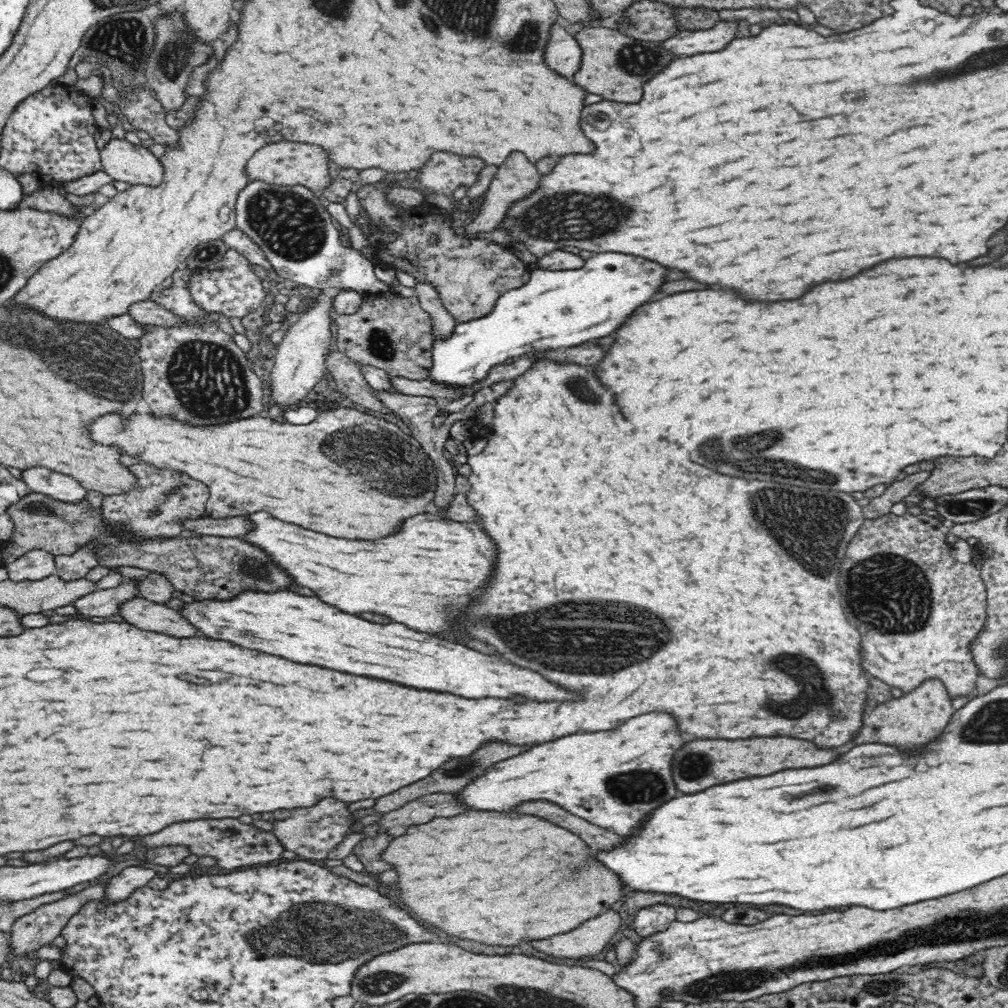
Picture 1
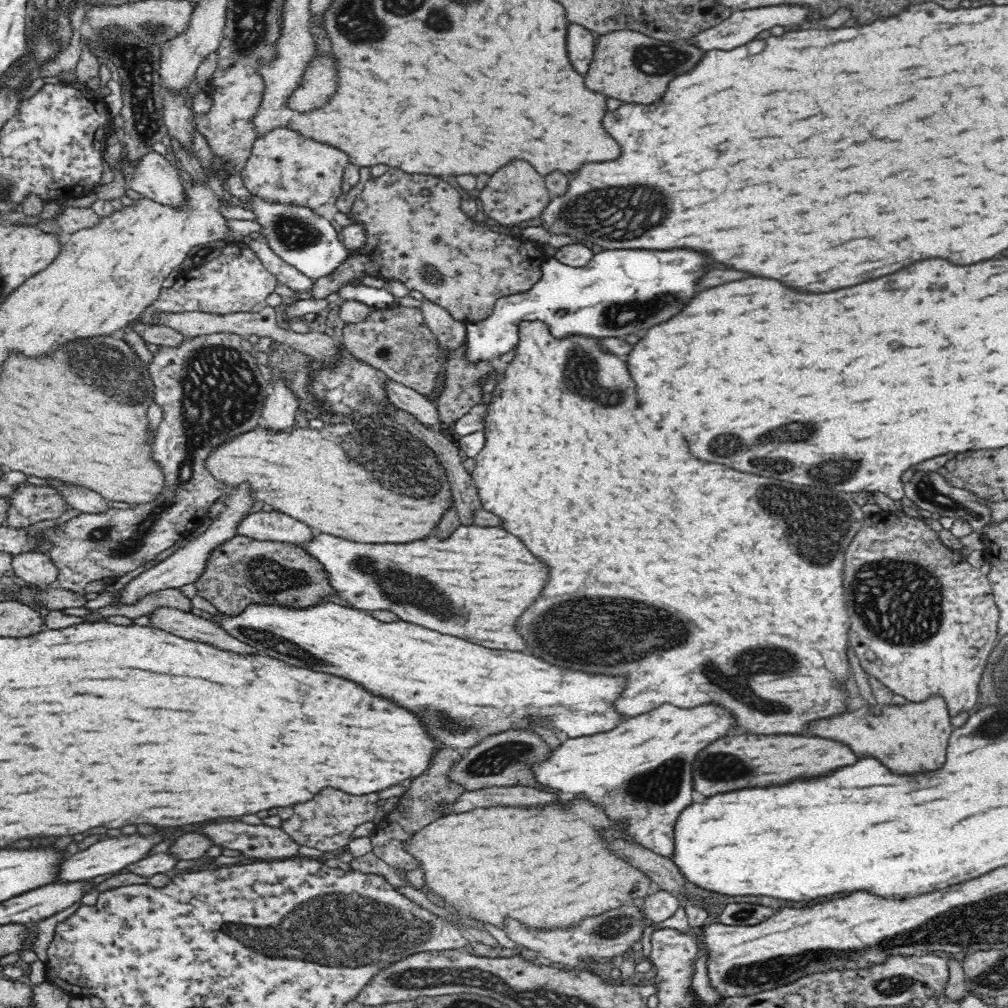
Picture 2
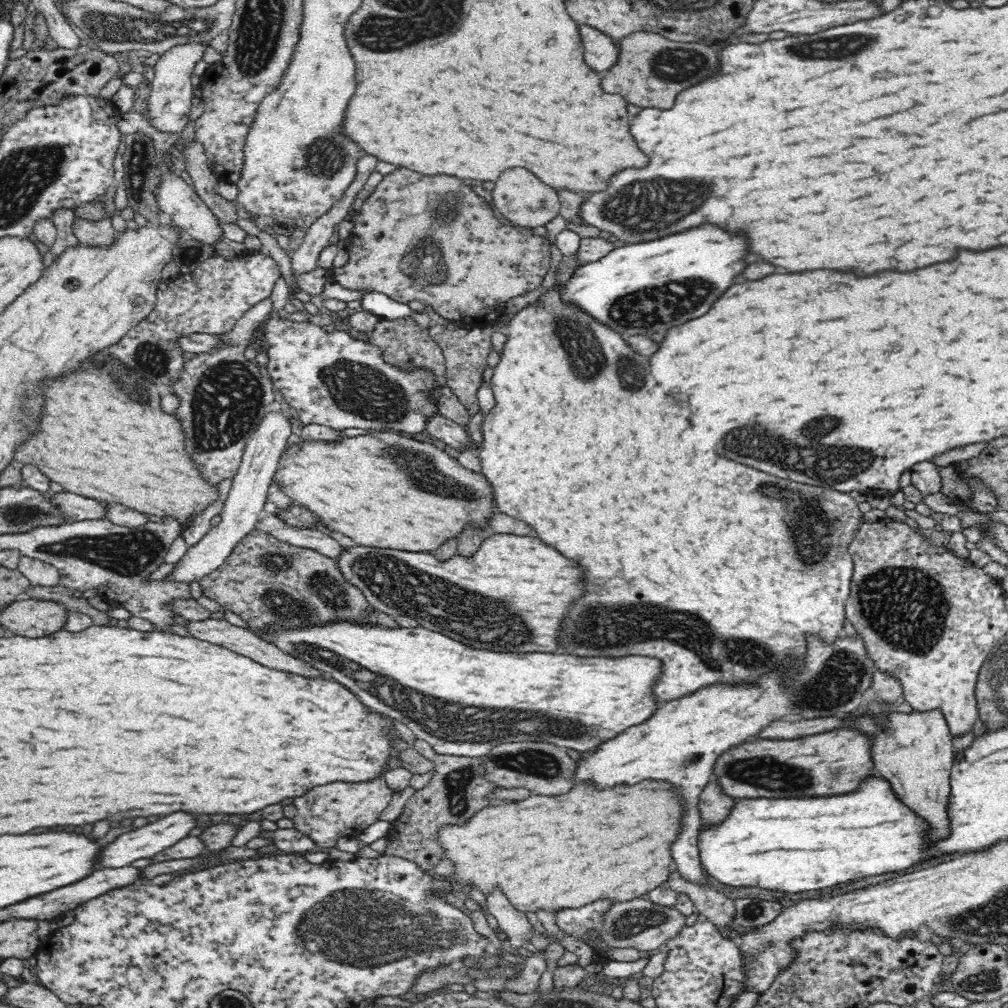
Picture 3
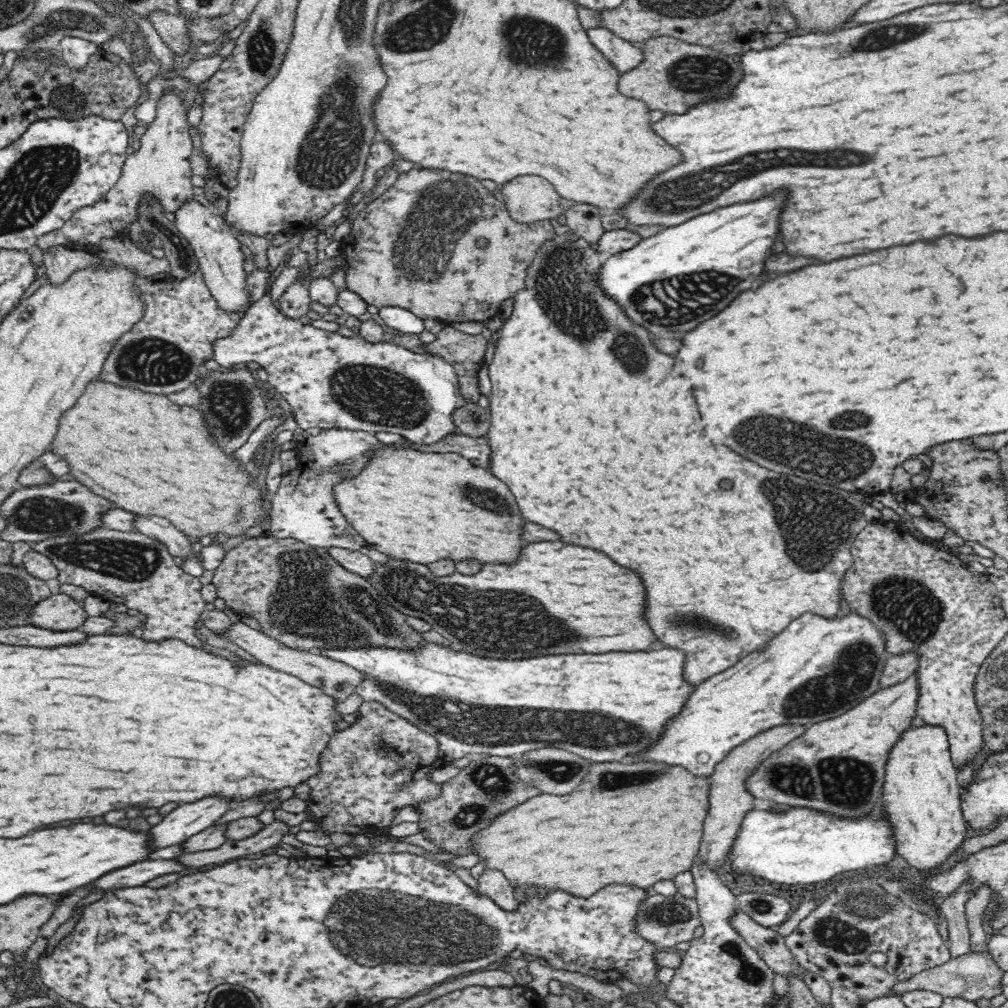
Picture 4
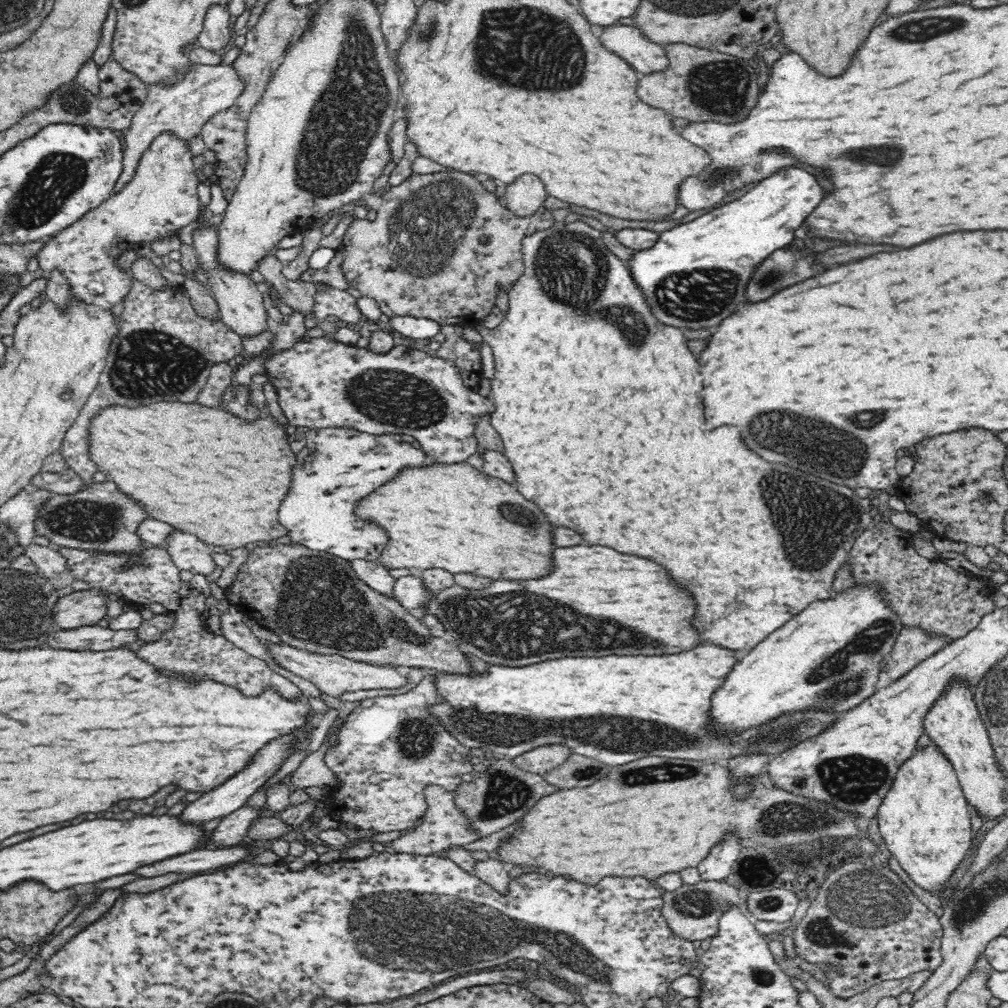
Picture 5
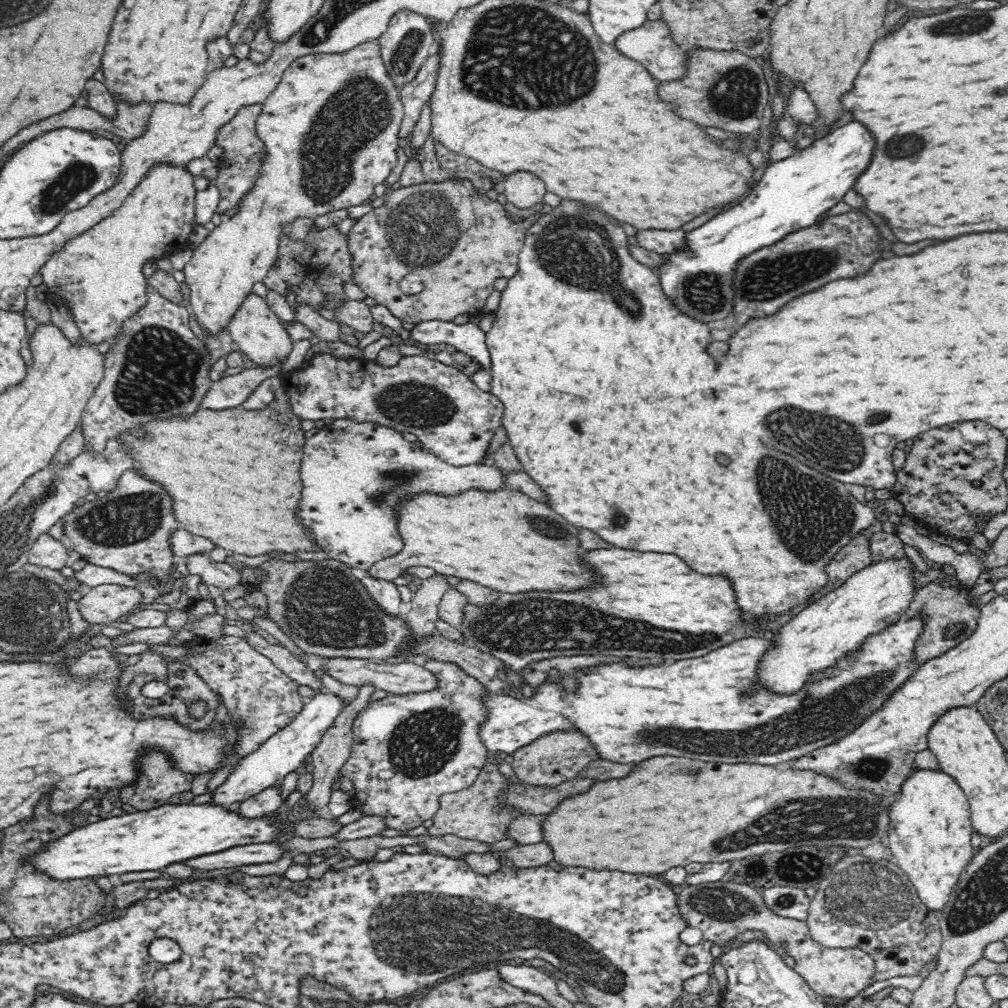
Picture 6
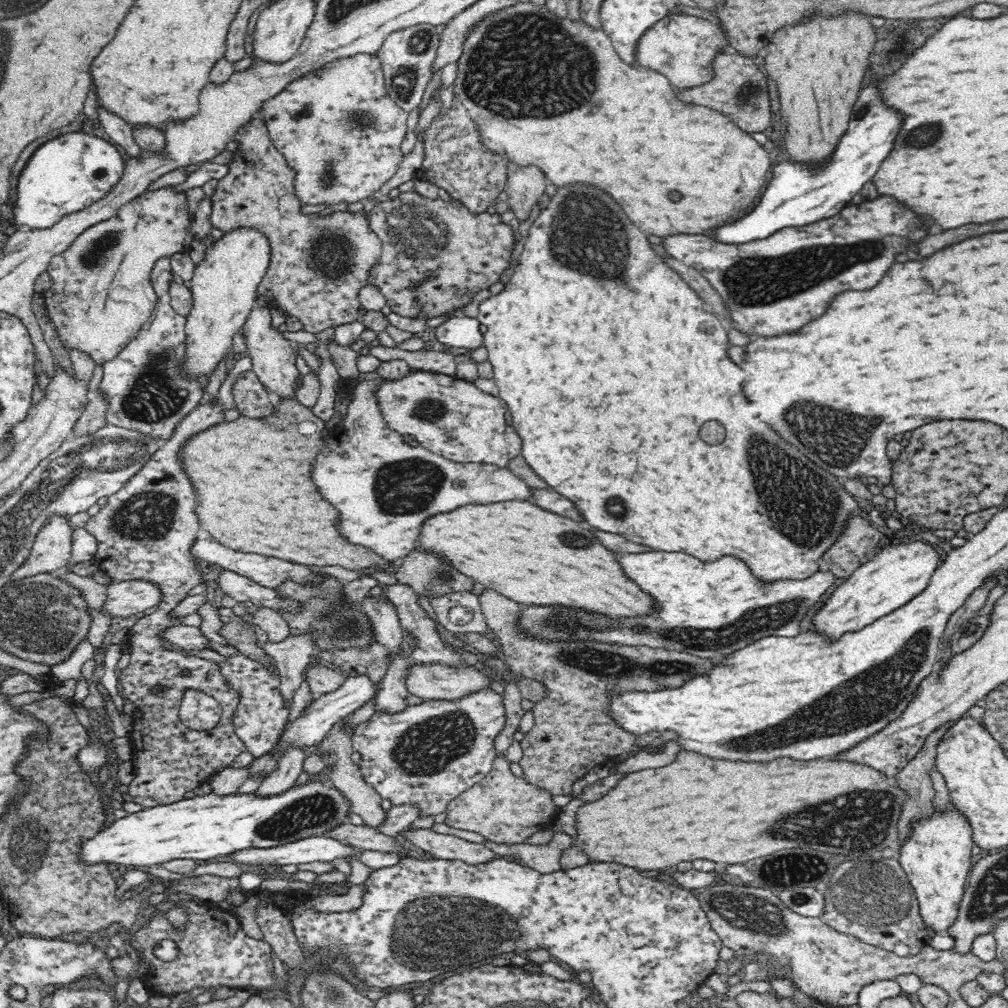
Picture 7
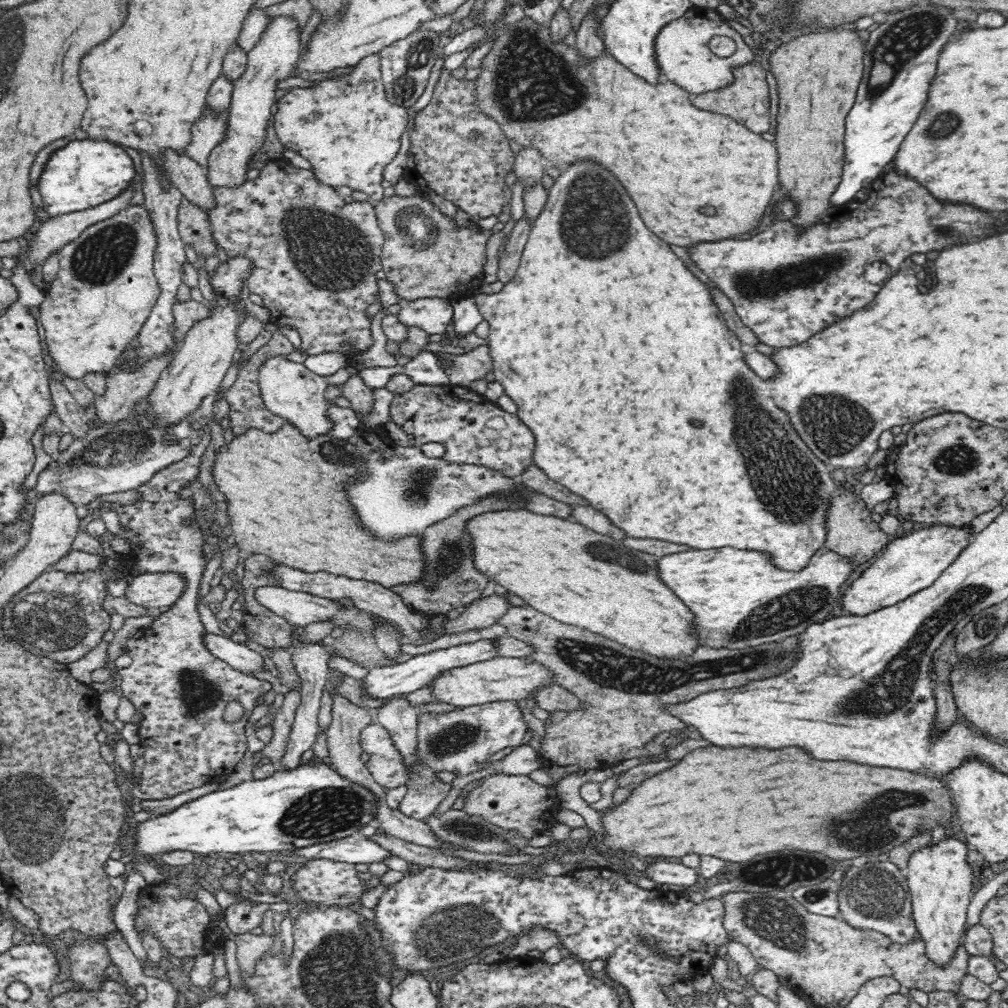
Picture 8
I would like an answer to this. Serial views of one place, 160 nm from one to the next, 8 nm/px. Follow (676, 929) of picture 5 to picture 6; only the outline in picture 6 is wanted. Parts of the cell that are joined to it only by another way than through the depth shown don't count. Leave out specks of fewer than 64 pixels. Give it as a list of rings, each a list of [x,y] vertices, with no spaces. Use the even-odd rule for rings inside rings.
[[[702,882],[702,884],[690,884],[680,889],[680,893],[676,893],[677,908],[681,912],[682,919],[686,921],[688,927],[697,928],[702,933],[704,940],[711,943],[716,942],[718,945],[725,945],[724,950],[728,950],[731,946],[726,946],[730,940],[736,938],[738,934],[746,930],[760,930],[764,932],[764,940],[771,946],[780,946],[786,949],[785,954],[789,954],[796,961],[793,969],[806,982],[806,984],[820,996],[836,996],[836,998],[851,999],[860,994],[866,986],[873,983],[875,974],[875,963],[868,953],[850,948],[841,950],[840,948],[825,948],[818,945],[818,942],[810,937],[810,932],[806,921],[791,920],[790,918],[782,918],[773,914],[766,906],[760,891],[756,891],[754,887],[747,884],[736,882]]]

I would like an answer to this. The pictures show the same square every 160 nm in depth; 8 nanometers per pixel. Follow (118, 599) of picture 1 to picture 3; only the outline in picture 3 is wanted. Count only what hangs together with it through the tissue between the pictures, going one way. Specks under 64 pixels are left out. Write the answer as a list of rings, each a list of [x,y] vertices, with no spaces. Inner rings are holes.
[[[273,406],[269,412],[266,412],[264,419],[260,422],[259,428],[256,428],[254,436],[250,438],[242,464],[238,468],[238,474],[232,480],[232,490],[224,502],[220,514],[220,522],[212,526],[210,530],[195,544],[186,548],[186,553],[176,562],[172,572],[164,576],[164,583],[168,581],[180,581],[189,584],[196,582],[208,576],[212,571],[217,570],[232,553],[232,550],[238,542],[250,532],[256,529],[256,522],[262,517],[264,504],[267,502],[268,486],[273,482],[272,476],[276,474],[278,458],[283,456],[282,452],[286,450],[288,438],[292,434],[292,423],[290,416],[278,406]]]

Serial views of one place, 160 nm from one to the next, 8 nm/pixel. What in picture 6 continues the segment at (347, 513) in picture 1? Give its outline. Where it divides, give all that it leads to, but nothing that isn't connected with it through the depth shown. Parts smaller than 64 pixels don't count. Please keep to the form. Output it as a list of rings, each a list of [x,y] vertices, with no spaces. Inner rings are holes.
[[[505,488],[490,493],[480,489],[466,490],[456,495],[415,493],[407,495],[396,508],[398,533],[404,543],[403,550],[394,557],[384,558],[368,572],[375,578],[394,580],[402,571],[412,567],[428,567],[436,573],[454,576],[486,585],[499,592],[526,592],[526,590],[578,590],[592,584],[592,576],[580,566],[580,542],[576,528],[552,512],[544,502]]]

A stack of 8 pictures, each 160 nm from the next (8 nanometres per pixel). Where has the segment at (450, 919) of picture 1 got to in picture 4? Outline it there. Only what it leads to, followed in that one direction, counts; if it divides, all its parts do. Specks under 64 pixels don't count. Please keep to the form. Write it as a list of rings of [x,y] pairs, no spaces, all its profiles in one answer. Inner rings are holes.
[[[590,761],[588,774],[584,776],[584,780],[578,784],[574,792],[562,796],[540,793],[538,796],[529,798],[526,802],[498,814],[496,818],[490,820],[490,826],[486,826],[484,830],[478,830],[468,840],[472,845],[472,852],[470,853],[477,855],[478,862],[482,860],[486,864],[486,868],[504,872],[508,882],[514,888],[520,886],[522,890],[528,890],[528,888],[534,888],[534,886],[544,888],[544,890],[566,890],[570,894],[578,894],[580,898],[590,898],[590,894],[596,894],[602,886],[608,886],[610,882],[630,884],[632,887],[645,890],[658,881],[673,880],[677,874],[690,870],[690,866],[694,862],[694,856],[698,854],[698,846],[700,846],[700,838],[702,838],[702,822],[704,822],[704,816],[706,816],[706,806],[708,806],[708,786],[710,786],[710,777],[696,777],[680,765],[668,767],[660,763],[642,761],[634,761],[633,763],[628,761]]]

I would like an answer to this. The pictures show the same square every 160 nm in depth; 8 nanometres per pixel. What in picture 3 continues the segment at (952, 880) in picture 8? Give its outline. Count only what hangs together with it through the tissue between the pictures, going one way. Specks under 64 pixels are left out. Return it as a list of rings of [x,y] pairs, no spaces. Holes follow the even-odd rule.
[[[937,708],[920,712],[912,710],[909,713],[899,712],[896,709],[887,711],[884,720],[879,720],[869,713],[844,714],[840,718],[818,718],[818,720],[800,720],[800,722],[772,722],[758,734],[761,738],[774,740],[794,740],[806,734],[822,734],[826,731],[840,730],[842,727],[864,732],[872,744],[872,762],[874,774],[884,776],[892,788],[900,794],[900,800],[912,808],[918,816],[926,818],[932,826],[930,838],[944,838],[950,834],[948,822],[948,792],[950,792],[950,770],[954,760],[955,748],[944,713]]]

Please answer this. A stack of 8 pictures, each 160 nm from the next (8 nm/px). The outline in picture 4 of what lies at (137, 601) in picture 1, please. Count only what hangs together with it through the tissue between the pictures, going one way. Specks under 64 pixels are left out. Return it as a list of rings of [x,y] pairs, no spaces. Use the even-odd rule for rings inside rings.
[[[241,621],[230,624],[224,630],[214,630],[214,633],[238,645],[242,650],[245,650],[256,658],[258,662],[274,670],[298,677],[312,686],[321,688],[326,694],[334,697],[336,701],[342,702],[349,698],[356,692],[356,688],[360,684],[360,680],[362,680],[362,673],[360,671],[356,671],[356,669],[342,662],[326,658],[320,654],[316,654],[314,651],[298,651],[290,648]]]

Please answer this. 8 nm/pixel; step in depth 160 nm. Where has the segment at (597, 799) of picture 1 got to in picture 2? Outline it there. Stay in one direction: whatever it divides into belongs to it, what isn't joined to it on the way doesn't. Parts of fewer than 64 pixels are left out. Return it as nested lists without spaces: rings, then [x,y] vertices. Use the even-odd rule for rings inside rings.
[[[662,704],[606,734],[568,738],[550,752],[550,758],[532,762],[532,776],[542,786],[588,798],[594,806],[602,806],[610,820],[626,824],[628,834],[638,844],[670,856],[674,848],[674,820],[692,804],[694,756],[730,728],[734,728],[734,718],[720,706],[682,710]]]

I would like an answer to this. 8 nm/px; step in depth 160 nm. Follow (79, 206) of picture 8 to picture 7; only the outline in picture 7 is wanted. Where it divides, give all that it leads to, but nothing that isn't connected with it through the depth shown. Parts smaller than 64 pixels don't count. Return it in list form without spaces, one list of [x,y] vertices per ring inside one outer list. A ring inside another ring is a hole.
[[[78,128],[78,132],[62,134],[58,138],[48,140],[46,144],[42,144],[32,154],[32,158],[26,162],[24,170],[18,176],[10,225],[15,226],[16,230],[47,229],[54,226],[54,223],[58,223],[68,214],[85,210],[84,208],[90,206],[96,200],[100,200],[102,196],[106,196],[109,190],[112,190],[112,186],[122,178],[124,158],[118,151],[119,148],[101,133],[87,135],[80,128]]]

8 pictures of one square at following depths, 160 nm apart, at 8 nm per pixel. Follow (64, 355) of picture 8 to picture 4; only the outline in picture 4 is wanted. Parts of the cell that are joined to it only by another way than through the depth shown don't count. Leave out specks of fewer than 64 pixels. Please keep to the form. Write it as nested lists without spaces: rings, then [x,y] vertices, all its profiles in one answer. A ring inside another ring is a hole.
[[[166,89],[156,100],[156,118],[140,137],[141,145],[126,157],[120,180],[103,196],[102,202],[78,208],[62,228],[43,234],[37,240],[37,245],[43,251],[58,244],[69,249],[95,253],[100,238],[125,236],[129,230],[128,224],[137,221],[136,202],[144,192],[157,196],[164,212],[174,213],[182,202],[193,198],[192,170],[188,158],[193,155],[194,148],[188,133],[189,125],[188,108],[185,107],[179,90]]]

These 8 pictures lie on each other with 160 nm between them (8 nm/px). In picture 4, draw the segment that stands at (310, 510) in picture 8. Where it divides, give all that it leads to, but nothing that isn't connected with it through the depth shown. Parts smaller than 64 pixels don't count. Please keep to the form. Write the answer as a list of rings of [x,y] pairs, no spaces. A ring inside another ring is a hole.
[[[97,377],[90,380],[90,386],[86,386],[86,392],[82,394],[82,398],[78,398],[74,408],[70,408],[70,410],[66,410],[66,414],[62,414],[62,422],[58,424],[57,436],[51,442],[47,452],[65,460],[69,464],[68,474],[72,475],[76,482],[80,482],[85,488],[90,489],[93,494],[106,498],[106,501],[112,503],[116,508],[142,516],[152,515],[165,518],[174,524],[178,530],[190,536],[201,537],[206,536],[206,534],[215,536],[218,532],[228,534],[228,536],[238,536],[238,534],[246,532],[250,526],[254,526],[258,520],[262,520],[262,514],[264,514],[262,511],[262,494],[264,492],[256,484],[250,484],[250,474],[246,474],[244,468],[238,468],[240,464],[236,464],[236,460],[232,456],[228,458],[221,448],[212,444],[208,432],[209,428],[207,428],[205,418],[194,406],[178,406],[178,404],[169,400],[166,395],[154,394],[153,392],[150,394],[150,392],[144,392],[137,388],[136,390],[128,390],[128,388],[110,384],[110,382]]]

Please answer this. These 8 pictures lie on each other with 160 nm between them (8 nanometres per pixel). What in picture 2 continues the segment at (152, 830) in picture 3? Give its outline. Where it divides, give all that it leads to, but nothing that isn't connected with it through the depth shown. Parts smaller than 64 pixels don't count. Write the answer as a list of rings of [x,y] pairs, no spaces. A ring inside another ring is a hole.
[[[152,834],[152,836],[120,836],[120,838],[108,838],[102,842],[92,844],[88,850],[72,854],[68,858],[64,858],[62,866],[58,868],[58,882],[73,883],[86,881],[88,878],[96,878],[96,876],[104,876],[104,874],[117,874],[124,870],[128,864],[132,864],[138,860],[142,860],[146,856],[146,852],[158,844],[162,840],[160,834]]]

